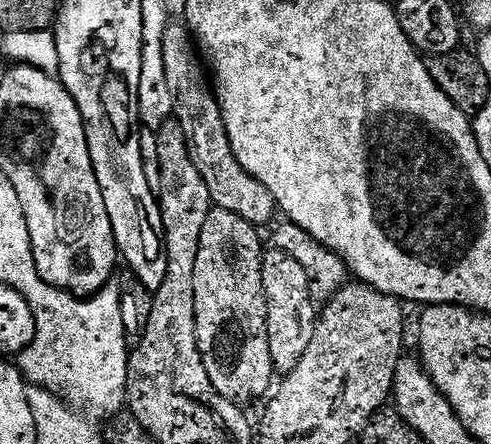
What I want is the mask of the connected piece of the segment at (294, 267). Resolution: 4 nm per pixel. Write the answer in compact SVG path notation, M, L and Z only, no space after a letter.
M271 247L263 251L262 259L262 299L265 301L265 330L270 363L279 373L291 372L302 354L304 328L302 332L302 292L307 291L304 270L288 254Z

